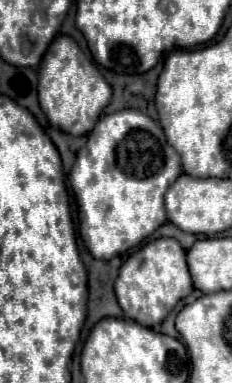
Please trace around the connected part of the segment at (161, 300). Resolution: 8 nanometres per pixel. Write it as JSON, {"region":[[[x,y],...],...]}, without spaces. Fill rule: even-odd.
{"region":[[[157,238],[145,244],[123,262],[119,278],[115,280],[115,296],[125,312],[125,318],[131,318],[149,328],[159,326],[165,316],[177,306],[177,302],[191,294],[191,290],[193,284],[187,270],[185,250],[175,238]]]}

